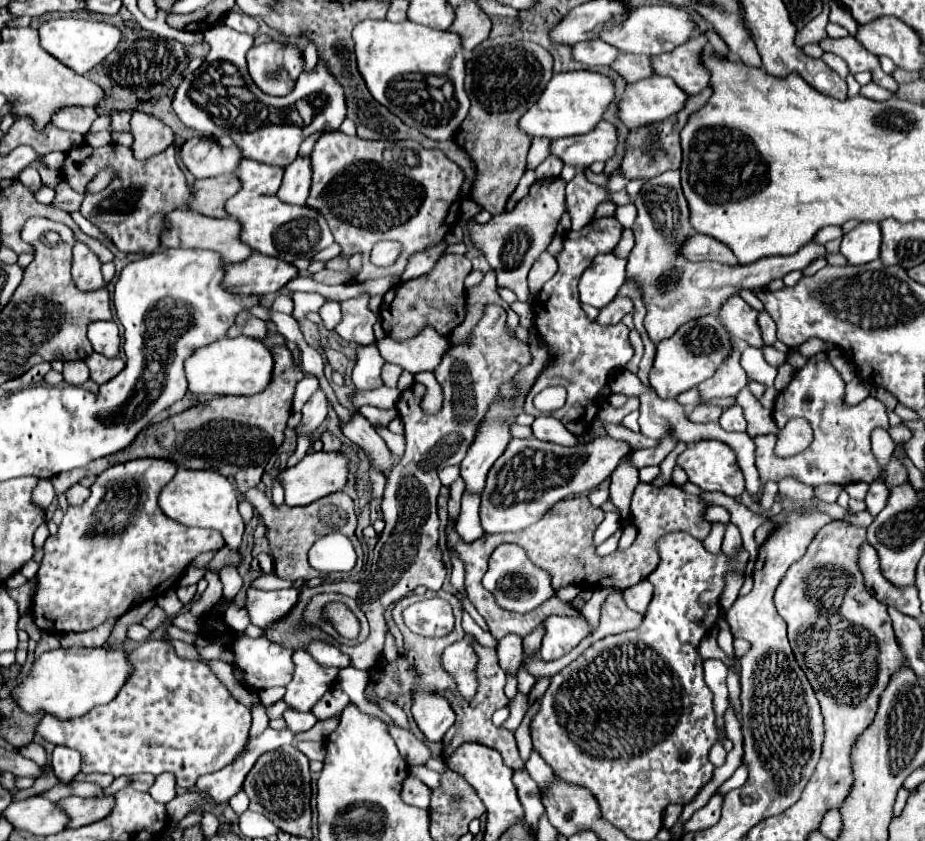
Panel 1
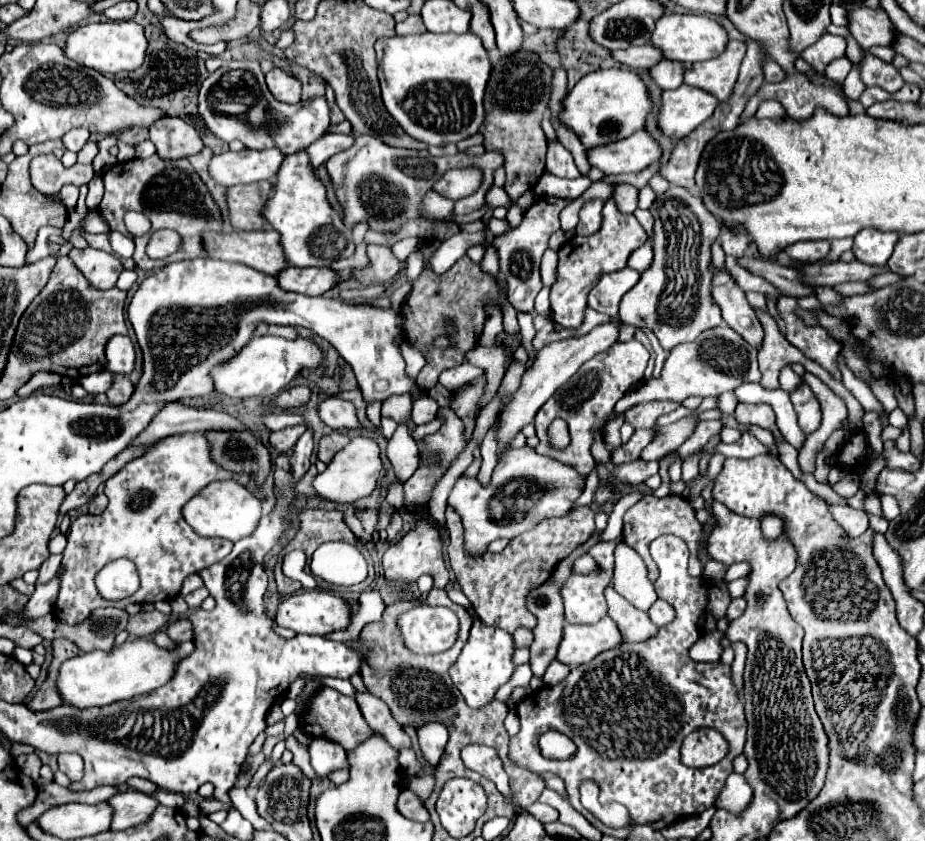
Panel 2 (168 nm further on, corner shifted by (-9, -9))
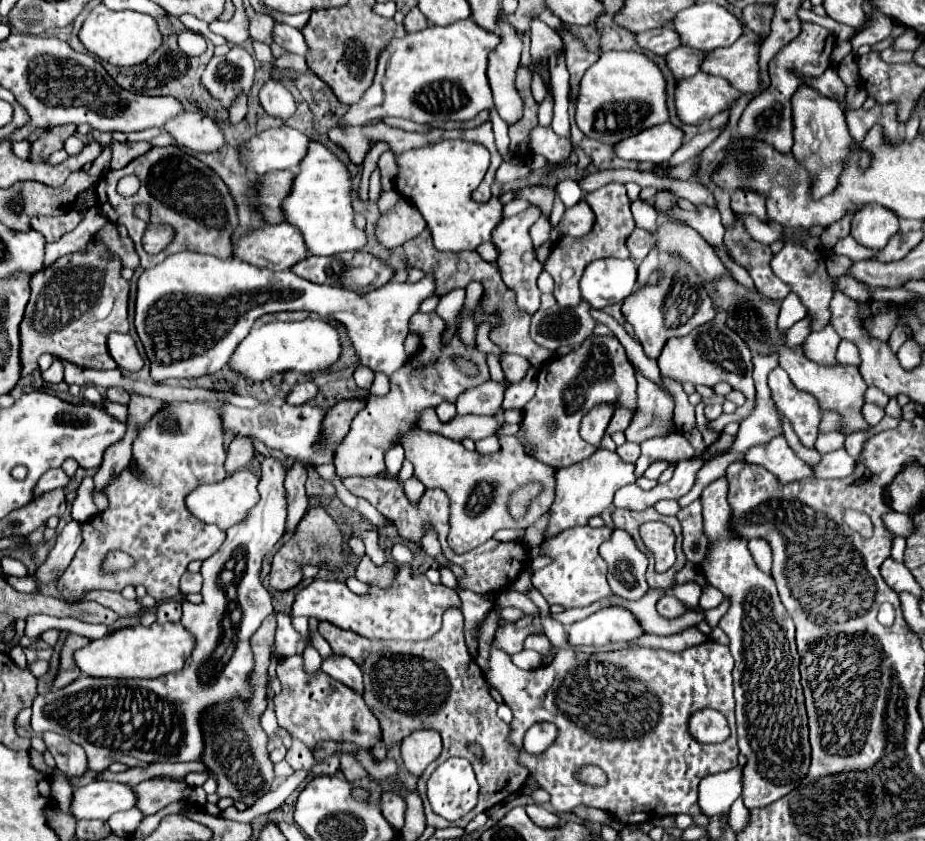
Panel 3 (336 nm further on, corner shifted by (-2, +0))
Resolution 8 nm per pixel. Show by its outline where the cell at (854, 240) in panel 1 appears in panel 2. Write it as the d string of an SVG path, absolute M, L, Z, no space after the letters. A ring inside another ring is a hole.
M863 228L855 236L853 254L859 262L869 266L885 266L891 258L893 246L899 240L897 232L879 232L873 228Z

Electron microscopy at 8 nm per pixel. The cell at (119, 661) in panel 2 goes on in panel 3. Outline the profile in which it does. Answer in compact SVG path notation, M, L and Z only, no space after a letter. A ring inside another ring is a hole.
M152 623L150 627L136 625L118 629L92 641L90 645L76 651L76 665L84 675L90 677L118 677L118 679L154 679L178 671L190 657L194 645L192 633L182 623Z

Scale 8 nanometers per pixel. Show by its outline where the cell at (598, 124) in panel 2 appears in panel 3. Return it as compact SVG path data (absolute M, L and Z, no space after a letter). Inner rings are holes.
M606 51L592 67L586 69L580 81L576 123L590 139L616 145L634 133L666 123L668 117L664 73L642 53Z

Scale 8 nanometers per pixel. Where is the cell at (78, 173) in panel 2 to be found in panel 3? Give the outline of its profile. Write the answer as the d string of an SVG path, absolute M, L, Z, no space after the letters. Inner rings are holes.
M52 125L52 129L46 129L46 133L32 143L32 161L42 163L44 157L60 151L64 147L64 141L76 131L76 127L78 125Z

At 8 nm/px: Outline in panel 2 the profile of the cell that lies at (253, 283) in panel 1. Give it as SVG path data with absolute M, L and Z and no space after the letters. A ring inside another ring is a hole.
M289 266L283 274L277 274L279 286L287 292L299 292L307 296L319 296L333 288L339 278L329 268L293 268Z

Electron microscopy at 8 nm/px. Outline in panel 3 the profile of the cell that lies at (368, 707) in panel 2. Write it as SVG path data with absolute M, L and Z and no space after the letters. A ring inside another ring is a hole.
M332 655L328 659L322 661L322 667L320 667L324 673L328 673L332 679L336 681L344 681L344 685L352 687L354 691L358 693L364 693L364 685L362 685L362 671L360 667L350 659L350 657L344 657L344 655Z

